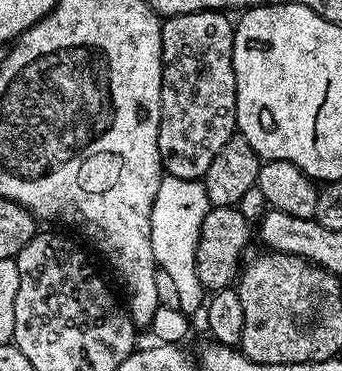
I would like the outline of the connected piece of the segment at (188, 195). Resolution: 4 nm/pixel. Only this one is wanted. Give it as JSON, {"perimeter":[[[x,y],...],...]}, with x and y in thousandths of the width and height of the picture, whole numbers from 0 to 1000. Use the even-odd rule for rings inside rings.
{"perimeter":[[[477,469],[468,509],[456,509],[456,542],[444,542],[444,682],[465,722],[497,739],[526,798],[520,833],[544,852],[567,854],[596,827],[608,787],[573,747],[573,660],[585,650],[585,606],[614,571],[620,550],[602,518],[599,491]]]}

